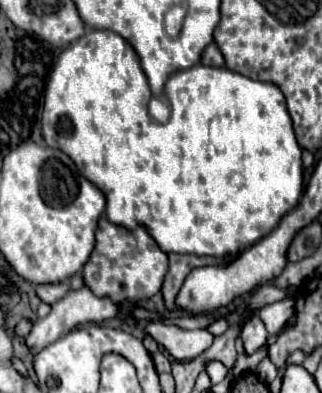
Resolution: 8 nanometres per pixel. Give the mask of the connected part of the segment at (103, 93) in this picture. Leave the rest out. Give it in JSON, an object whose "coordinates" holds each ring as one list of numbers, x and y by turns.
{"coordinates":[[90,30,58,56,58,62,50,74,50,82,46,88,46,100,44,100,44,112,42,112,42,134,50,148,58,148,64,154,68,154,72,162,78,166,80,174,84,174,84,178,88,178,92,184,96,184,104,192,106,218,112,224,128,226,128,228,144,226,166,254,176,252,176,254,196,254,196,256,214,256,214,258,238,254,246,250,250,244,268,236,278,226,280,218,288,210,292,210,302,196,302,158,300,158,302,152,292,130,292,120,288,118,284,94,280,92,276,84,250,80,228,68,196,64,192,68,178,70,178,72,182,74,172,74,164,86,166,100,170,104,170,120,166,124,160,124,152,120,152,116,148,114,148,102,152,98,152,92,144,78,144,72,140,68,140,60,134,48,112,30]]}

